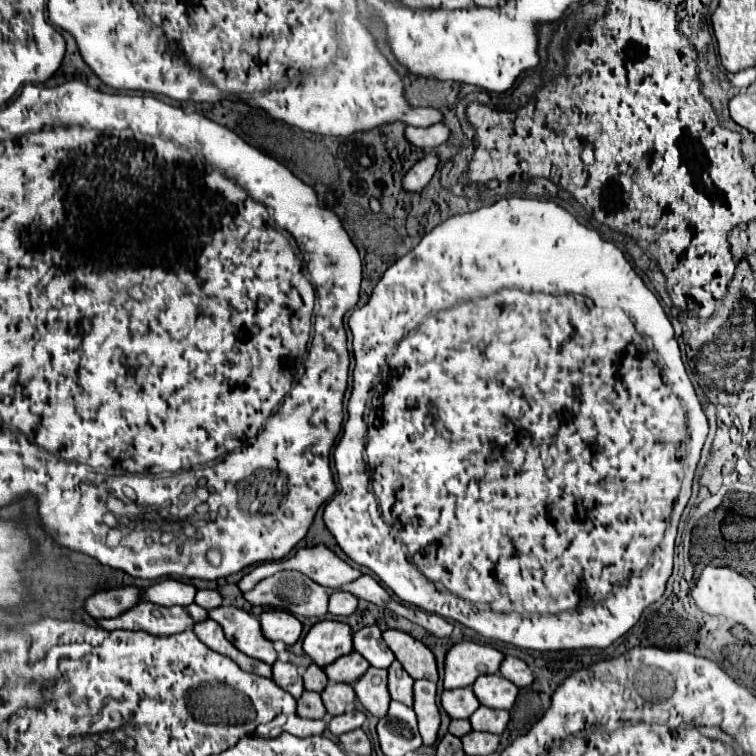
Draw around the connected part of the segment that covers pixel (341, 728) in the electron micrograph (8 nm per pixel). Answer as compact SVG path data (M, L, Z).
M350 708L348 712L340 714L340 716L334 716L328 724L328 730L334 734L334 736L340 736L340 734L346 734L346 732L352 732L356 728L360 728L364 724L366 716L364 712L358 712L354 708Z

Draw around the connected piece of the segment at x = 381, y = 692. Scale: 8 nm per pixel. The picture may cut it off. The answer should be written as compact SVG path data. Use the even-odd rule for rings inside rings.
M368 668L364 672L364 676L354 684L356 698L376 718L382 718L386 714L386 710L388 710L388 704L390 704L386 680L388 680L386 670Z

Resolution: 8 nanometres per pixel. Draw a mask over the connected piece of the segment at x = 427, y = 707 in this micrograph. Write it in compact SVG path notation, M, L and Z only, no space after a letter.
M430 680L414 682L414 706L418 718L418 730L422 734L424 746L432 746L438 738L440 728L440 712L436 706L436 684Z

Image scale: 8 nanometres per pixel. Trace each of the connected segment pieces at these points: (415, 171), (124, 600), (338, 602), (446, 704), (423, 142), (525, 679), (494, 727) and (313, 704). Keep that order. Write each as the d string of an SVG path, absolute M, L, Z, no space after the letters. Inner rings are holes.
M430 154L426 158L422 158L418 164L414 164L406 176L402 178L402 188L410 194L416 194L416 192L422 192L422 188L430 182L434 170L438 166L438 156L436 154Z
M116 586L102 592L96 592L86 598L84 610L92 618L112 618L120 616L124 610L140 602L140 590L134 586Z
M334 592L330 596L328 612L334 616L350 616L358 606L358 600L348 592Z
M470 688L442 692L442 708L450 718L468 718L478 706L480 702L476 702L476 696Z
M434 124L434 126L428 126L428 128L406 126L406 130L404 130L404 138L418 148L440 146L448 140L448 134L450 134L450 130L444 124Z
M504 656L502 664L500 664L500 676L510 680L512 684L516 684L518 688L532 684L532 680L534 680L532 670L526 666L526 662L522 662L520 658L514 658L514 656Z
M480 706L468 720L472 724L472 730L476 730L476 732L502 734L508 720L510 720L510 714L504 712L504 710L494 710L494 708L488 708L488 706Z
M304 692L302 698L298 700L298 716L302 718L324 718L326 710L324 704L320 702L320 696L316 692Z

